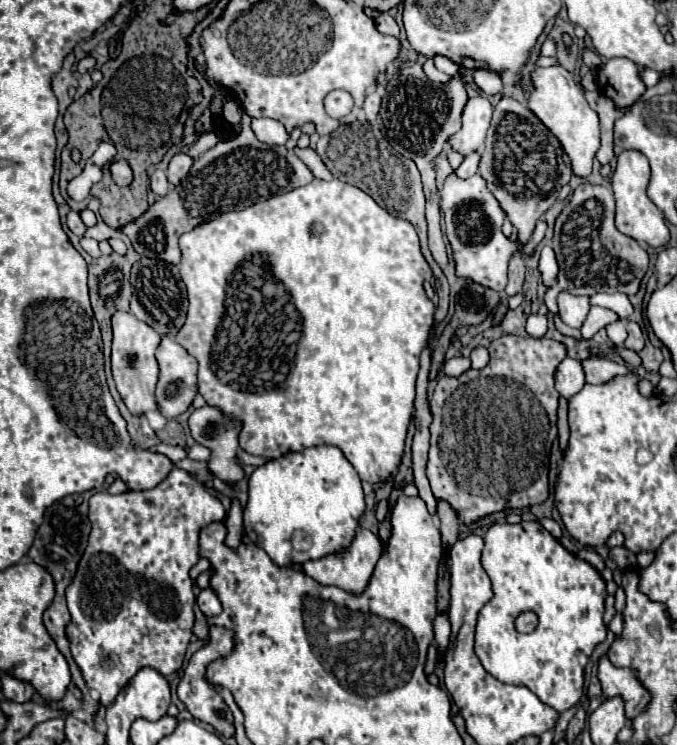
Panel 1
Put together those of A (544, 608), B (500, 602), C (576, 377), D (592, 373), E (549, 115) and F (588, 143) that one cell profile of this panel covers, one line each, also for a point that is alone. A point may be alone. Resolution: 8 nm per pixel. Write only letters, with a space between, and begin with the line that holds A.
A B
C
D
E F

